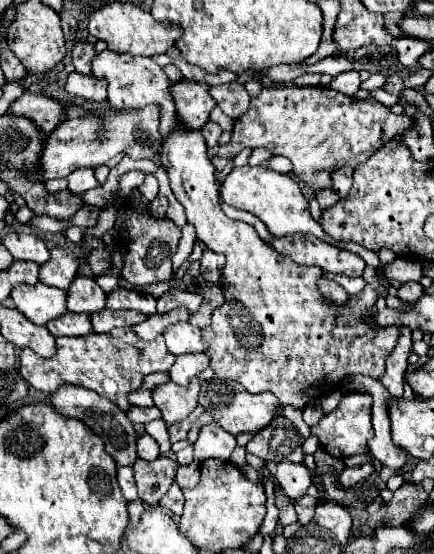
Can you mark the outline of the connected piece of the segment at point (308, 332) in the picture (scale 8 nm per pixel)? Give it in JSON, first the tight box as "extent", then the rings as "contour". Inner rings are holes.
{"extent":[91,49,399,415],"contour":[[[105,49],[103,53],[97,53],[91,61],[91,75],[97,79],[105,79],[109,83],[109,103],[115,109],[127,107],[145,107],[149,103],[157,103],[163,107],[165,119],[161,119],[161,133],[165,133],[165,143],[161,149],[161,165],[169,167],[169,179],[171,179],[171,191],[177,197],[177,201],[185,207],[187,221],[195,225],[197,239],[215,253],[225,253],[227,263],[221,271],[223,275],[223,291],[225,291],[225,303],[213,311],[213,323],[203,329],[203,339],[209,343],[207,355],[211,359],[211,367],[221,379],[233,379],[241,383],[249,393],[273,393],[279,403],[279,415],[283,415],[283,405],[293,405],[297,409],[305,409],[307,403],[315,401],[317,397],[333,391],[339,387],[341,379],[347,375],[369,375],[373,379],[383,377],[385,373],[385,359],[393,351],[399,329],[397,327],[385,327],[385,329],[369,329],[367,323],[363,323],[363,315],[367,309],[373,309],[379,297],[387,297],[387,287],[375,267],[365,267],[363,279],[365,289],[359,295],[353,295],[347,299],[345,305],[339,305],[337,311],[331,311],[331,301],[325,299],[317,289],[317,277],[321,277],[323,271],[317,267],[303,267],[295,261],[283,257],[275,249],[271,249],[265,241],[259,239],[255,229],[243,221],[231,221],[223,215],[219,199],[217,199],[217,185],[215,185],[215,167],[207,157],[207,145],[199,131],[183,131],[183,125],[175,121],[175,105],[169,95],[171,81],[163,73],[163,69],[147,57],[131,57],[131,55],[115,55],[113,51]]]}

